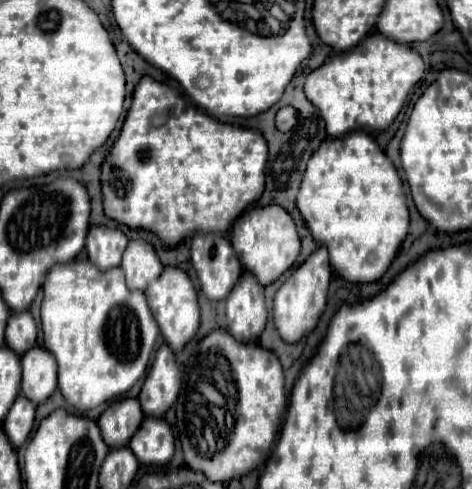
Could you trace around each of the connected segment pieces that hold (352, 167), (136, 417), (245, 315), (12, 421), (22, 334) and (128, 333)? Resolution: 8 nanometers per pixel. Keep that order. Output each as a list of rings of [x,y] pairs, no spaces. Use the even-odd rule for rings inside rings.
[[[362,129],[320,143],[304,169],[296,205],[312,237],[328,247],[334,271],[354,283],[380,279],[408,235],[402,179],[374,137]]]
[[[124,397],[120,401],[114,401],[100,417],[98,425],[104,433],[104,441],[108,447],[120,447],[126,445],[132,433],[138,429],[144,413],[140,409],[138,399]]]
[[[244,271],[240,281],[228,295],[226,317],[228,317],[228,331],[238,341],[258,341],[258,335],[266,325],[268,311],[266,311],[264,287],[256,281],[256,277],[252,277],[252,273]]]
[[[18,395],[12,409],[8,411],[4,423],[2,423],[2,429],[6,431],[8,439],[12,441],[12,445],[18,449],[26,437],[30,435],[32,431],[32,425],[34,425],[34,415],[36,415],[36,405],[24,397],[24,395]]]
[[[28,309],[24,313],[12,313],[6,329],[6,345],[22,355],[32,345],[36,345],[36,333],[36,321]]]
[[[88,259],[54,265],[44,279],[42,291],[44,347],[56,359],[58,389],[62,391],[66,401],[78,411],[88,411],[116,395],[126,393],[144,375],[156,337],[160,333],[156,319],[148,309],[146,295],[142,291],[130,291],[118,267],[110,271],[100,271]]]

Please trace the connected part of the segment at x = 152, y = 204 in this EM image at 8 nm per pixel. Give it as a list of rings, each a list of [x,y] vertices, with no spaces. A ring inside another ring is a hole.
[[[142,77],[140,83],[134,89],[132,97],[132,107],[128,109],[128,115],[124,119],[122,131],[114,145],[110,147],[106,159],[100,165],[100,181],[102,181],[102,193],[104,193],[104,213],[112,217],[118,223],[124,223],[128,227],[142,227],[152,233],[156,233],[166,245],[176,245],[184,237],[192,233],[226,233],[232,227],[232,221],[252,205],[260,193],[264,191],[264,169],[266,169],[266,159],[268,159],[268,145],[266,139],[260,131],[254,129],[244,129],[244,127],[234,127],[230,123],[220,123],[212,115],[200,111],[196,105],[190,105],[178,91],[174,91],[170,85],[160,83],[152,77]]]

